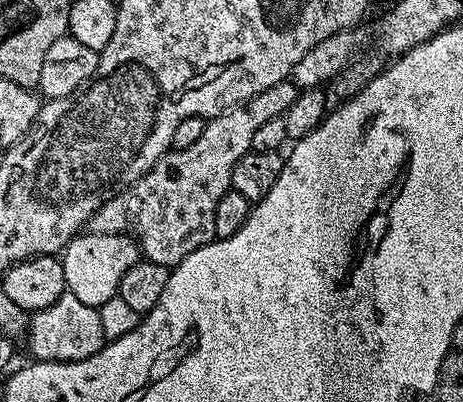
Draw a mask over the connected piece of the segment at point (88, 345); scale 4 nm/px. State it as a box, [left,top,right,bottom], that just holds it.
[25,293,105,362]

